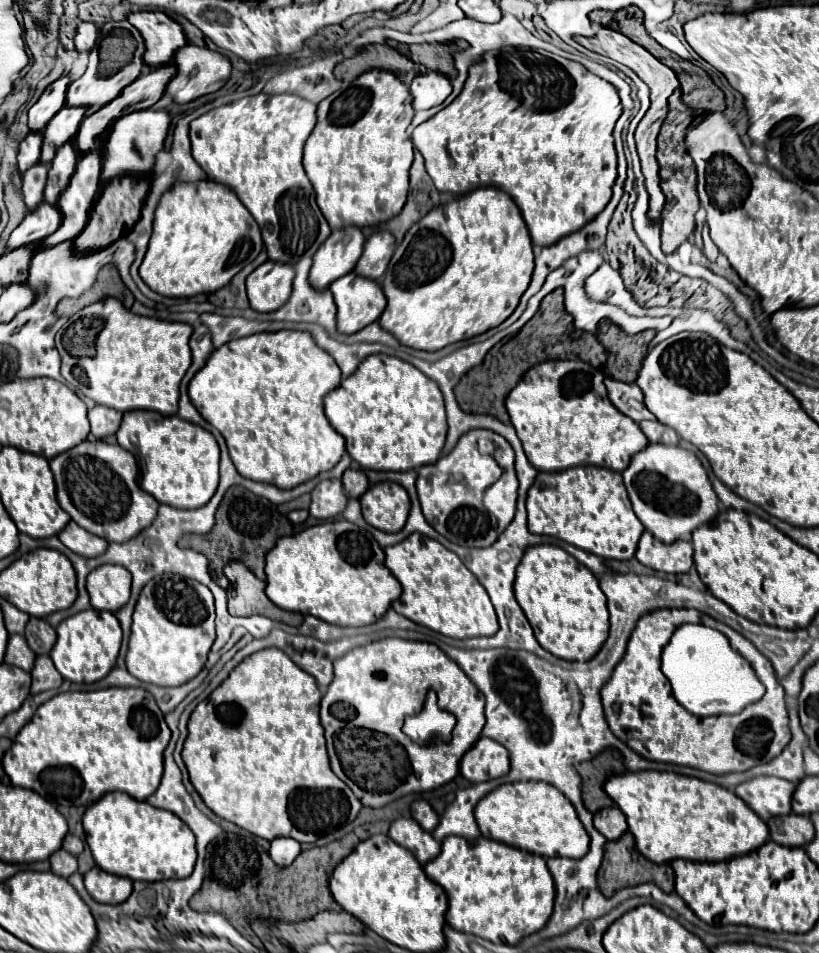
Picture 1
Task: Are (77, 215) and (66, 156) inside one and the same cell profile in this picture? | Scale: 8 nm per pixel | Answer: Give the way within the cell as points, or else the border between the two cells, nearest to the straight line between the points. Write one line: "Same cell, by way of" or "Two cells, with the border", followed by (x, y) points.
Two cells, with the border (57, 207), (60, 194), (68, 186), (81, 155)

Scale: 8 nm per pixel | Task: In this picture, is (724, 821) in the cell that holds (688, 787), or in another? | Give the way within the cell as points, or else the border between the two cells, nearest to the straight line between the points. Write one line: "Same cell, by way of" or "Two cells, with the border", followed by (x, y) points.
Same cell, by way of (704, 789), (725, 820)

